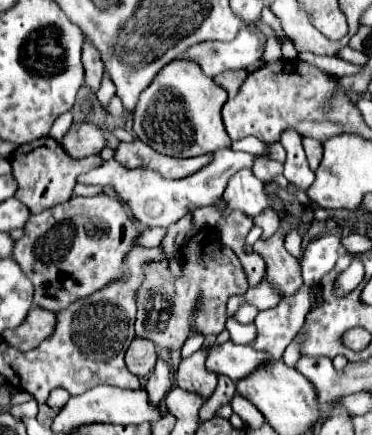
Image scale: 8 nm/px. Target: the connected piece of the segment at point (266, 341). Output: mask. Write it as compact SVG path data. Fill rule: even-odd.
M297 291L279 301L277 307L261 311L255 317L257 339L255 349L265 351L273 359L281 359L285 347L293 341L303 325L305 313L311 309L309 291Z

